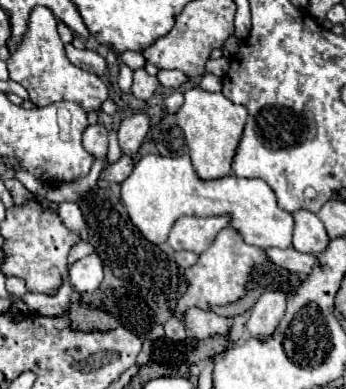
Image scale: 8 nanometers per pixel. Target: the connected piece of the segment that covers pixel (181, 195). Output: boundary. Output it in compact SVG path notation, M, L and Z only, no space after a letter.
M146 155L136 165L132 175L122 183L122 201L128 209L128 217L138 231L154 245L162 245L174 221L182 215L232 215L232 227L238 229L250 245L268 249L288 249L292 245L294 219L288 211L276 205L276 195L262 179L222 177L216 181L202 181L196 177L190 157L162 157Z

